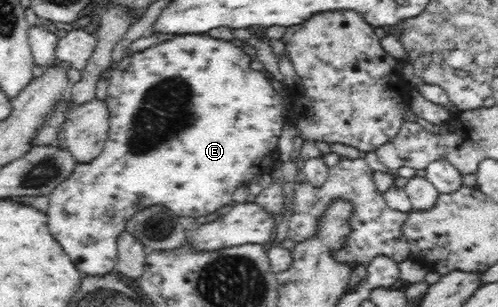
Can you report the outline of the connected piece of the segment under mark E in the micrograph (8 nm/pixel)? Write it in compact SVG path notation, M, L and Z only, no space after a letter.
M185 34L175 35L150 48L127 55L111 72L105 100L109 112L109 133L100 156L87 163L77 163L70 176L64 182L57 184L48 195L49 208L46 213L50 234L66 250L66 254L72 258L72 262L76 264L76 268L83 276L104 276L104 274L115 272L118 260L118 236L126 229L129 219L136 212L150 206L162 205L178 217L191 216L197 220L206 220L229 207L236 188L248 185L248 182L258 174L270 172L272 161L275 159L277 142L283 129L283 121L288 115L283 108L280 94L272 87L270 79L252 66L254 61L256 61L255 58L246 55L242 48L236 47L231 41L205 34Z

